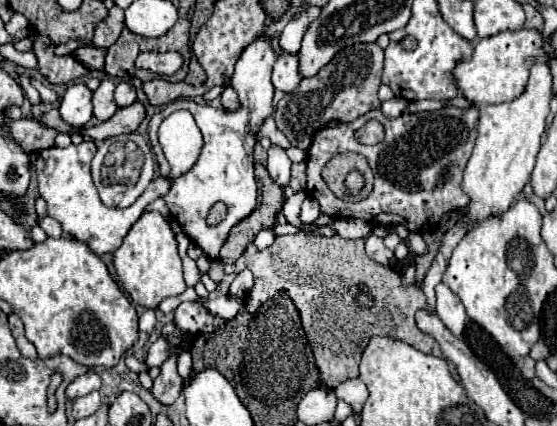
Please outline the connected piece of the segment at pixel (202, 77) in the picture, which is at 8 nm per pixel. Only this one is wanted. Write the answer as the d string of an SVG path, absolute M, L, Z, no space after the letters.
M190 62L190 70L188 70L188 76L184 78L184 82L192 84L192 86L202 86L206 82L206 72L202 70L202 66L198 62Z

